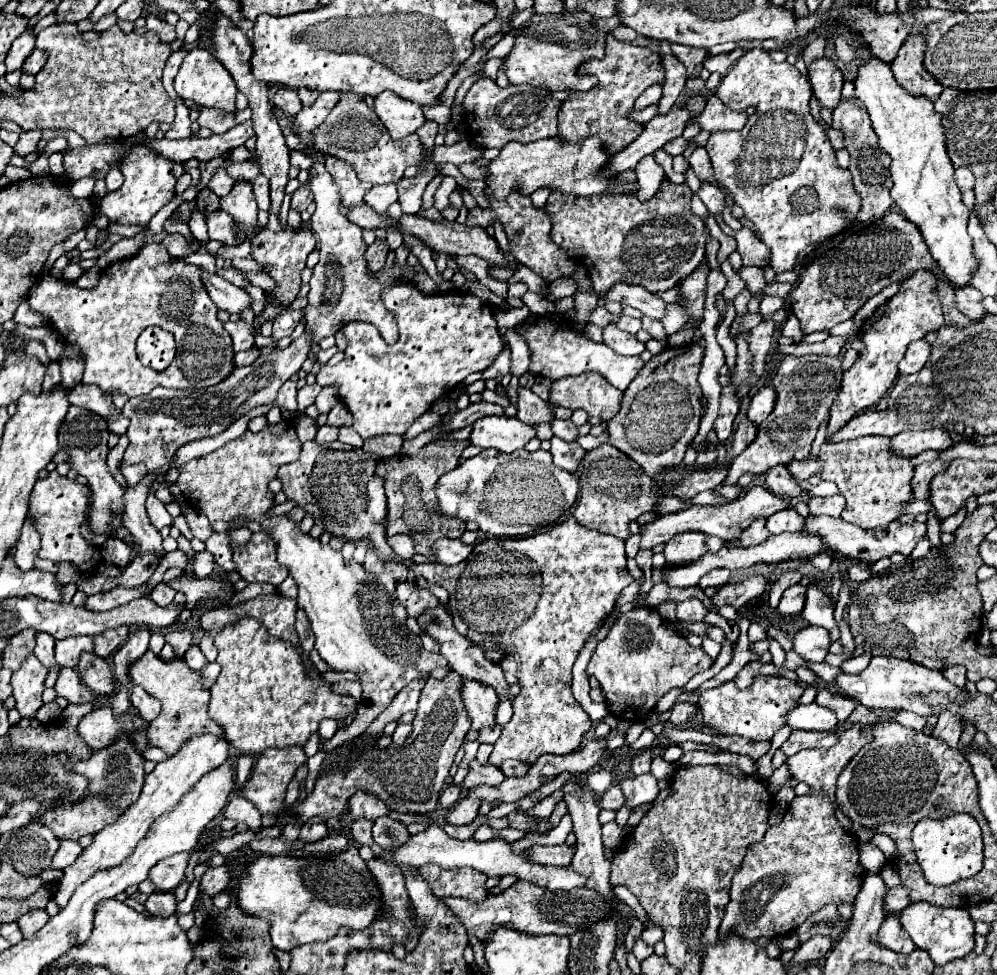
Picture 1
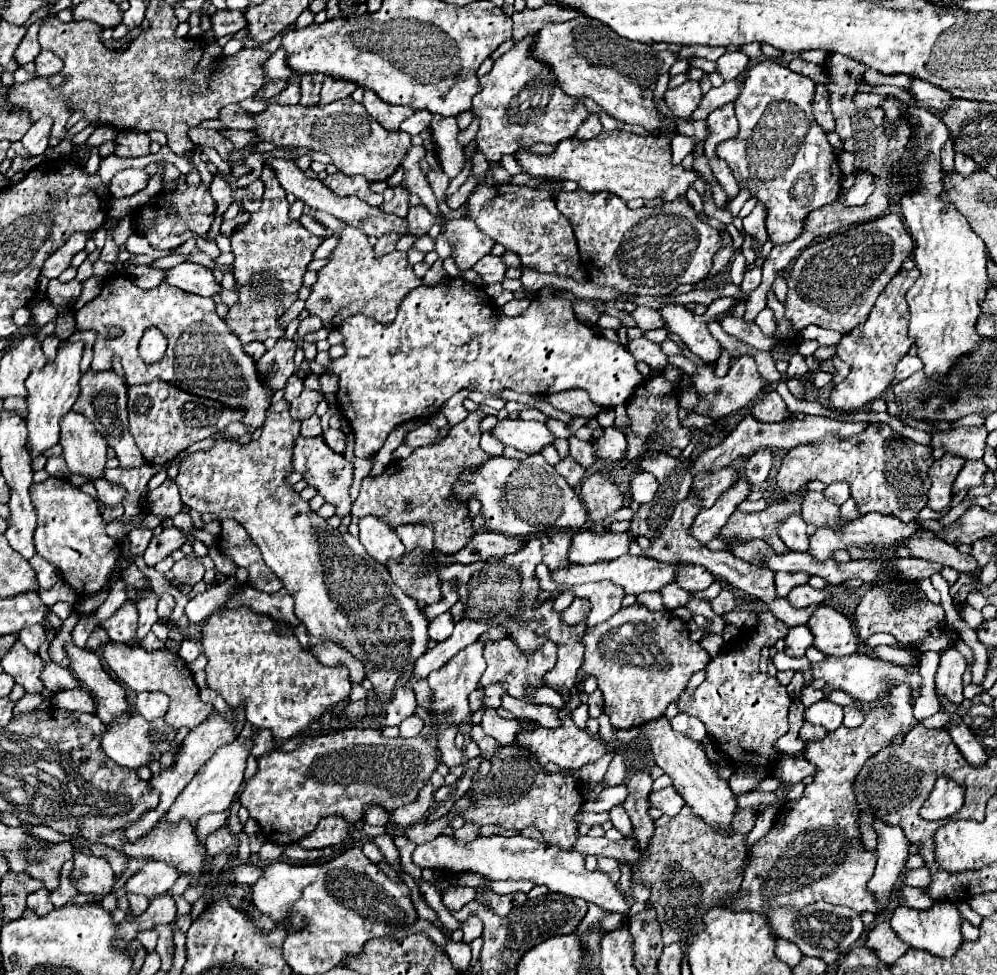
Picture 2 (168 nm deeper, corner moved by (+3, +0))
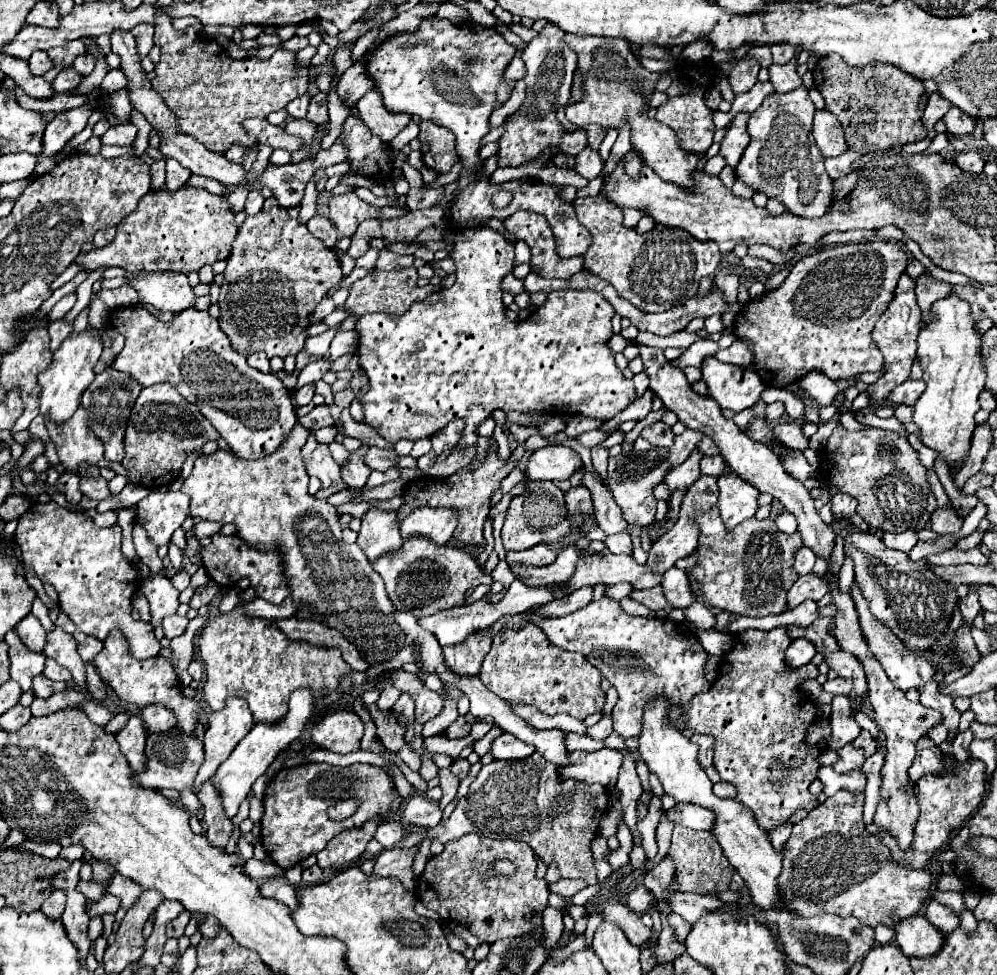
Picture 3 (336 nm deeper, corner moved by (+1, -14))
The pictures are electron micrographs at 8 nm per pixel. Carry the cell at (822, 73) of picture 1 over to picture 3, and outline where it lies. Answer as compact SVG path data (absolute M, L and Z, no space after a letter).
M817 110L815 112L815 124L813 124L813 136L817 142L817 148L825 158L839 156L847 150L847 144L843 140L843 128L835 114L829 110Z

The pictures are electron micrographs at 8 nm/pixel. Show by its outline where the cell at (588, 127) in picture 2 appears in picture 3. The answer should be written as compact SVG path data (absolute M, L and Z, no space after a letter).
M587 146L585 150L581 150L581 152L575 156L575 170L577 170L581 176L585 176L587 180L597 178L597 176L601 174L601 170L603 170L603 164L605 164L605 162L601 160L599 152L593 150L591 146Z

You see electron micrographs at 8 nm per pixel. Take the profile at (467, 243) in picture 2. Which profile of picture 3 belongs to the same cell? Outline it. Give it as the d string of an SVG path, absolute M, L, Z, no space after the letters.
M481 226L481 228L463 228L459 230L461 234L455 236L455 244L453 244L453 250L451 250L451 258L457 266L457 280L451 288L439 290L439 292L433 292L431 296L427 296L425 300L417 302L415 306L411 306L411 310L407 314L403 314L401 318L391 318L391 316L385 316L385 314L365 314L357 320L355 324L355 332L359 334L359 346L357 346L357 352L359 352L359 364L363 368L363 372L367 374L369 378L369 392L361 398L361 406L363 406L363 422L369 424L371 428L375 428L379 432L379 436L383 436L387 442L395 444L399 442L401 438L407 438L407 440L419 440L419 438L429 438L433 436L439 428L443 428L449 420L455 420L455 418L463 418L467 422L465 430L463 430L463 436L461 436L461 444L463 446L469 446L469 444L475 444L477 442L477 426L495 410L495 408L501 408L505 412L509 410L517 410L517 412L567 412L567 414L583 414L587 418L595 418L595 420L611 420L615 418L619 412L623 412L631 402L635 402L637 398L637 392L635 392L635 386L633 386L633 380L627 380L621 370L617 368L615 360L613 360L613 352L609 350L607 346L607 340L611 338L613 330L611 330L611 318L615 314L613 306L597 292L591 292L591 290L559 290L559 292L551 292L545 300L545 304L533 312L527 320L507 320L505 314L503 314L503 302L501 302L501 288L499 288L499 278L503 274L509 274L513 270L513 260L515 260L515 254L513 254L513 244L509 240L505 240L499 232L495 232L493 228L487 228L487 226Z

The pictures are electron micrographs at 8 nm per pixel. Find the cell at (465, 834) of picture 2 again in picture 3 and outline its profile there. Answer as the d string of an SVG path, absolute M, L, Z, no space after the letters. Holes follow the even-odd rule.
M465 834L463 838L445 844L445 850L439 856L431 856L421 876L417 876L417 898L429 908L435 910L443 926L447 928L447 922L459 922L471 930L471 934L479 936L483 942L495 942L499 938L515 938L519 934L525 934L527 930L533 930L541 924L541 912L548 906L548 884L544 879L536 877L535 852L525 842L515 840L495 840L479 834ZM495 858L507 858L517 866L517 872L511 876L496 877L491 874L491 862Z

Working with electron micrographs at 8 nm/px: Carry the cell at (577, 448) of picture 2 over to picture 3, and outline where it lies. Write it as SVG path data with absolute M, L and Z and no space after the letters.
M585 470L583 472L583 486L589 488L589 492L591 492L593 506L595 506L595 520L597 520L599 528L605 530L607 534L625 532L627 530L627 522L623 520L623 512L615 504L613 494L603 484L603 480L599 480L597 474Z

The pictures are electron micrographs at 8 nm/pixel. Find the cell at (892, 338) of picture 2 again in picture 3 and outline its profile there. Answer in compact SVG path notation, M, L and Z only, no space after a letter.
M903 274L899 278L895 296L893 296L887 312L879 318L879 322L875 324L875 328L871 332L871 338L875 340L877 348L885 356L885 364L883 364L881 378L875 384L871 384L867 390L869 408L881 406L887 400L887 396L891 394L891 390L909 378L911 366L915 360L915 334L919 334L919 318L921 318L921 310L917 306L917 298L915 298L915 282L907 274Z

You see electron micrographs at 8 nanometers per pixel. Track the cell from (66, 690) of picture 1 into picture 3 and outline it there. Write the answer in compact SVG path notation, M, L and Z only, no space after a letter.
M43 674L39 678L35 678L33 682L33 690L35 690L35 696L37 698L49 698L53 692L61 692L65 690L67 684L65 682L53 682L53 680L47 680Z

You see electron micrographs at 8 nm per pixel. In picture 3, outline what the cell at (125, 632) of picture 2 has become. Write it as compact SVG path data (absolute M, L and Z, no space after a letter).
M55 500L33 504L31 510L21 514L15 540L23 550L23 560L45 578L59 592L61 610L73 620L79 632L105 640L117 628L129 644L131 656L145 660L159 654L161 644L155 640L151 626L131 618L131 596L139 590L139 576L135 566L121 554L121 526L99 528L87 514L71 512Z

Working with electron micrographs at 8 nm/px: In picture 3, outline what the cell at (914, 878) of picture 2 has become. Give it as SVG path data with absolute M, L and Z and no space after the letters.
M935 890L933 898L939 904L945 904L945 906L953 908L957 914L961 914L965 910L965 902L963 902L963 894L961 892L941 892L941 890Z

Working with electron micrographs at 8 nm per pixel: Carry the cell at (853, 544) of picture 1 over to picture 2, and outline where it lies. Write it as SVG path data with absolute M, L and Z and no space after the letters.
M921 530L913 536L913 540L907 542L911 556L915 558L923 558L923 560L931 560L931 562L939 562L943 566L949 566L957 572L969 572L971 576L979 576L981 574L981 566L977 564L977 560L973 560L971 554L963 554L959 552L955 546L935 540L933 532L929 530Z

